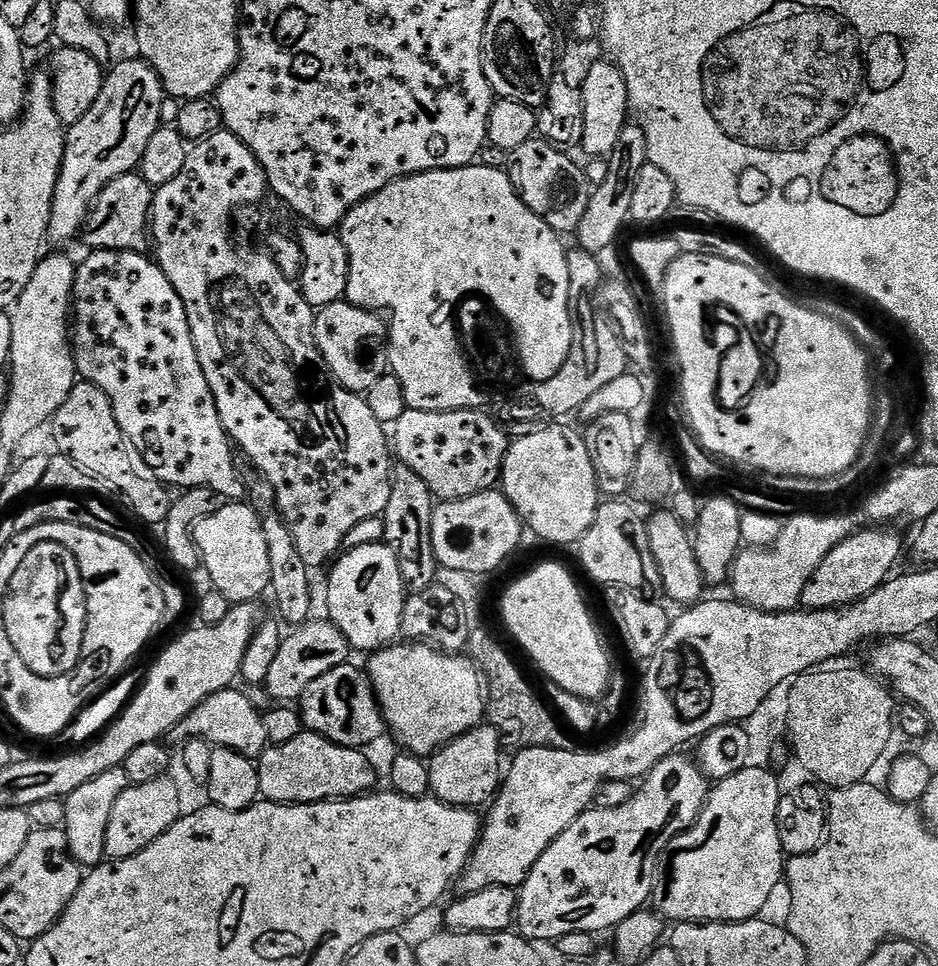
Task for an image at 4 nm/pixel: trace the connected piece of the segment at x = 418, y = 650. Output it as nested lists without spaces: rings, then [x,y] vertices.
[[[396,642],[379,649],[367,657],[366,675],[372,683],[380,713],[384,716],[387,731],[401,744],[405,753],[428,758],[454,738],[478,727],[485,719],[486,688],[476,665],[464,654],[449,654],[427,644]]]

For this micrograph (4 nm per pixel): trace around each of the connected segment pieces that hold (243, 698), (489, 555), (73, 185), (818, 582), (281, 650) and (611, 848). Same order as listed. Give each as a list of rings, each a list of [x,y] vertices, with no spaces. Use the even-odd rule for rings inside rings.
[[[230,687],[218,694],[210,694],[210,698],[190,710],[190,714],[186,714],[186,718],[182,718],[182,722],[174,729],[177,741],[183,742],[189,738],[206,740],[215,747],[229,748],[249,758],[260,757],[270,746],[266,738],[266,722],[261,709],[252,705],[251,698],[244,692],[236,691],[235,687]]]
[[[493,490],[474,494],[461,500],[445,500],[435,505],[433,514],[433,550],[441,569],[466,571],[473,578],[480,578],[483,572],[492,572],[508,560],[508,555],[520,544],[522,521],[516,507],[505,498],[503,491]]]
[[[142,59],[113,63],[107,69],[102,94],[98,102],[86,110],[86,118],[67,129],[64,157],[54,190],[50,214],[49,237],[72,240],[81,235],[84,220],[96,196],[114,178],[135,173],[140,159],[150,146],[150,138],[161,128],[162,102],[166,98],[164,83],[158,74]]]
[[[868,526],[863,530],[857,530],[851,536],[847,536],[826,558],[822,558],[822,566],[814,570],[814,574],[806,582],[806,590],[802,590],[801,605],[805,609],[821,612],[827,608],[847,608],[854,602],[869,596],[874,590],[883,588],[885,580],[893,575],[896,563],[900,560],[900,551],[903,550],[904,544],[900,541],[900,536],[888,526]]]
[[[310,618],[304,624],[295,625],[289,631],[292,633],[289,636],[287,633],[278,646],[278,654],[275,655],[263,683],[263,687],[268,688],[269,694],[276,699],[273,701],[299,701],[310,682],[315,682],[317,678],[322,678],[322,674],[330,674],[330,670],[349,663],[350,649],[346,634],[342,634],[342,630],[338,630],[338,626],[334,626],[327,618],[316,619]]]
[[[684,755],[667,756],[660,760],[658,766],[654,766],[639,781],[631,798],[622,806],[593,806],[583,812],[569,828],[562,830],[554,842],[550,842],[546,854],[534,862],[534,870],[530,870],[526,882],[518,889],[514,924],[519,935],[529,942],[555,942],[562,938],[562,934],[601,934],[607,928],[608,931],[615,930],[622,921],[630,918],[630,914],[641,911],[651,901],[652,888],[656,885],[656,865],[660,863],[668,843],[692,827],[708,803],[710,781],[699,763],[693,757],[691,760]]]

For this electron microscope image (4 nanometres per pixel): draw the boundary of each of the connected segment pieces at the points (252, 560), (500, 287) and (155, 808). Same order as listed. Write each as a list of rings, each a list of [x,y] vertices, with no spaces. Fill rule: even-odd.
[[[221,503],[217,512],[196,523],[194,535],[203,571],[208,571],[211,587],[217,588],[229,605],[259,601],[259,596],[271,589],[270,550],[266,546],[260,515],[251,503]]]
[[[473,162],[467,168],[443,168],[442,170],[430,170],[419,172],[413,176],[401,176],[392,184],[387,184],[378,194],[358,202],[346,214],[346,218],[338,225],[338,235],[346,246],[346,254],[350,262],[350,274],[348,275],[348,290],[346,299],[348,303],[367,308],[370,312],[380,312],[388,308],[390,317],[388,324],[388,367],[391,375],[402,382],[402,394],[406,394],[406,406],[414,410],[426,410],[427,412],[457,412],[467,408],[479,409],[482,397],[472,389],[472,380],[464,373],[464,364],[460,364],[460,356],[456,356],[456,340],[452,340],[452,324],[448,324],[448,312],[452,309],[452,300],[460,296],[460,292],[472,292],[472,288],[480,288],[480,292],[488,292],[500,308],[504,308],[504,316],[510,329],[511,339],[518,350],[518,354],[524,360],[526,370],[523,375],[532,379],[533,385],[546,382],[562,370],[566,358],[572,349],[572,333],[574,331],[574,313],[572,311],[573,298],[570,294],[570,270],[568,269],[568,252],[562,241],[561,233],[555,232],[542,218],[526,206],[517,192],[517,185],[513,177],[496,168],[487,168],[481,162]]]
[[[169,778],[148,781],[145,784],[133,784],[114,802],[114,810],[110,810],[110,822],[106,826],[105,857],[109,860],[125,860],[138,850],[150,846],[154,838],[166,834],[170,826],[179,820],[178,791],[175,782]]]

